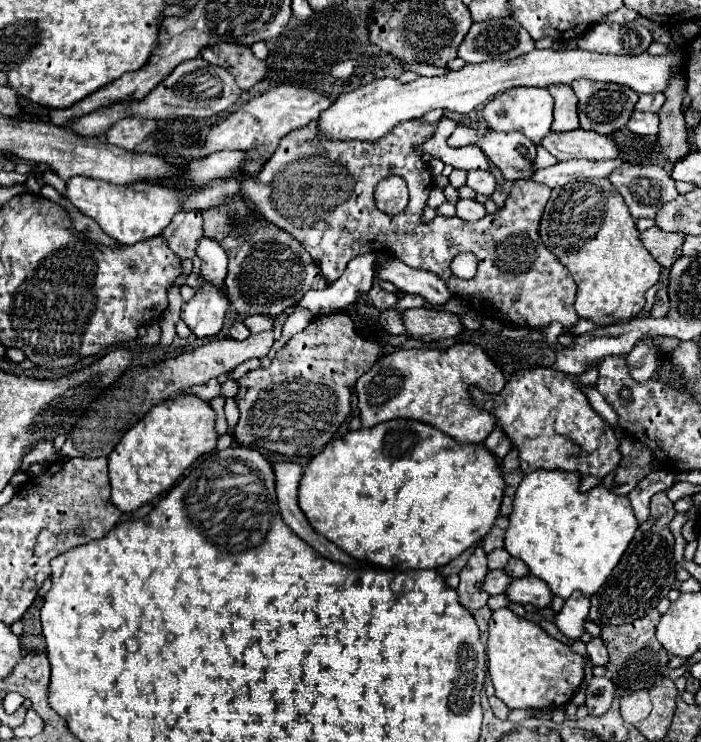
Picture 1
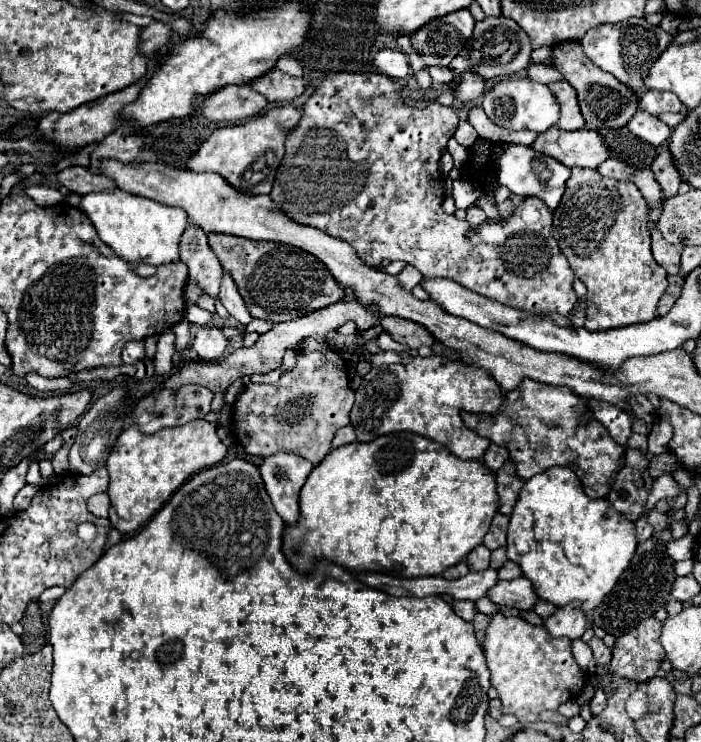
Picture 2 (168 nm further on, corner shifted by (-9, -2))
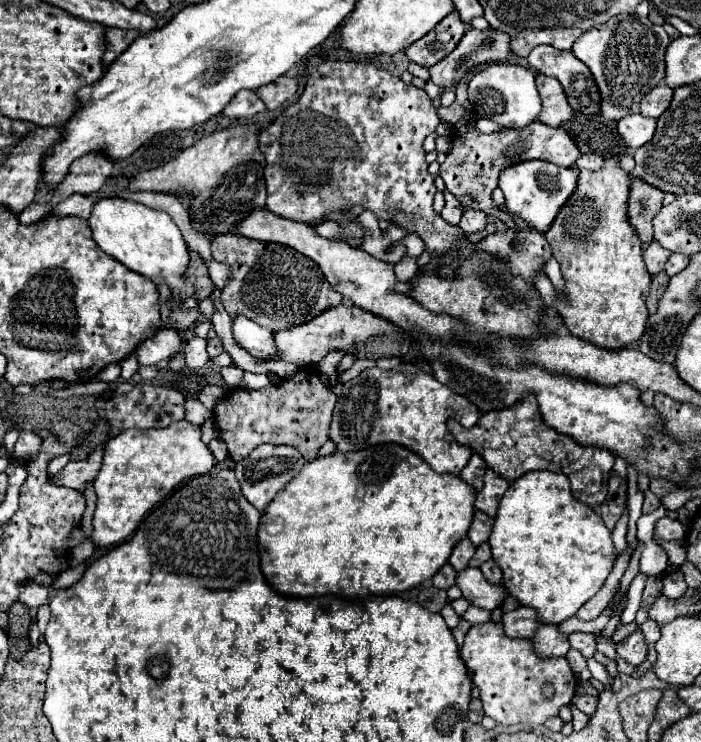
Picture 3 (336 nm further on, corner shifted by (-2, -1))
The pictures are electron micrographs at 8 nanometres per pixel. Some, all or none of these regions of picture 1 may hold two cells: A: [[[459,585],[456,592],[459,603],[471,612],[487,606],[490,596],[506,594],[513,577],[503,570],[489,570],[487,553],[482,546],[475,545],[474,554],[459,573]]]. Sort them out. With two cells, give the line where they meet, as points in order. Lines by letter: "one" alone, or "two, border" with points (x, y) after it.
A: two, border (489, 570), (482, 581), (482, 587), (490, 595)

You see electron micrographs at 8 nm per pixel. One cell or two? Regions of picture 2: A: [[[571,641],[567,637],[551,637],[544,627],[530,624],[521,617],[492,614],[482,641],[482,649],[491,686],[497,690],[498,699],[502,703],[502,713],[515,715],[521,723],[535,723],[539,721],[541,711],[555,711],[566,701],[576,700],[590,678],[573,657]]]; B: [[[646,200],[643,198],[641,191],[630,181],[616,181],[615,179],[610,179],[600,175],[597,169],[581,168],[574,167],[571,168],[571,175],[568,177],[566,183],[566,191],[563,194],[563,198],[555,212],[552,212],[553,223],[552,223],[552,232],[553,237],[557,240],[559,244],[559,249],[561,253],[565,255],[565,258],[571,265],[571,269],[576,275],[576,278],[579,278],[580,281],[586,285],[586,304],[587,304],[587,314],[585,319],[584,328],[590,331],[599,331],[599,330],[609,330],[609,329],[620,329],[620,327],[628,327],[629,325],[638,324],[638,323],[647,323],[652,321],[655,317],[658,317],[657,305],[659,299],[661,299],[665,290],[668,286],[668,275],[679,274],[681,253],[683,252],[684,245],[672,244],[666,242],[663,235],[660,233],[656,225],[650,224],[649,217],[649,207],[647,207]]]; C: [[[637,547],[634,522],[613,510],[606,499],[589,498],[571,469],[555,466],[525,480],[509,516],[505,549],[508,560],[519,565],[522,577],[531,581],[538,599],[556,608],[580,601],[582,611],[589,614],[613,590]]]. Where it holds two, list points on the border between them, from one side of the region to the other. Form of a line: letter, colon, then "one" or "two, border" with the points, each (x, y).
A: one
B: two, border (651, 225), (649, 228), (651, 239), (649, 246), (652, 258), (668, 274)
C: one

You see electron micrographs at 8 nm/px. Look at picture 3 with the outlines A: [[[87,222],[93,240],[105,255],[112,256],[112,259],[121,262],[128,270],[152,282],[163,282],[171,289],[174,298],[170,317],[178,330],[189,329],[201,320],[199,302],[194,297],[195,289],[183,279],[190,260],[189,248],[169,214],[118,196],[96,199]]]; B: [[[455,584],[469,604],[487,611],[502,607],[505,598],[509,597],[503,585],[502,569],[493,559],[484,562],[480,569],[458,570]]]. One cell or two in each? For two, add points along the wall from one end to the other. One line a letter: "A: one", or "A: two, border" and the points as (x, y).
A: one
B: two, border (480, 569), (481, 573), (488, 580), (502, 584)

